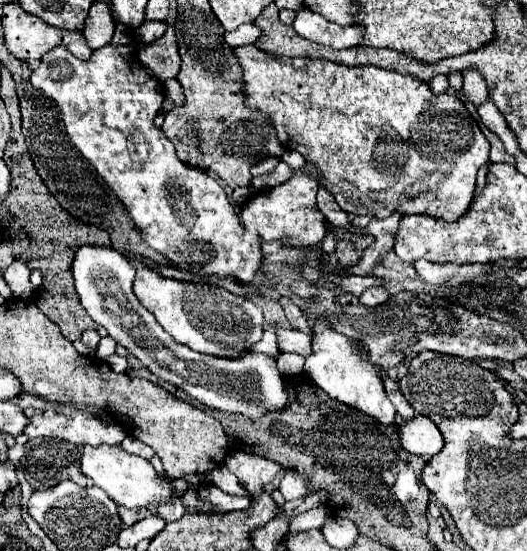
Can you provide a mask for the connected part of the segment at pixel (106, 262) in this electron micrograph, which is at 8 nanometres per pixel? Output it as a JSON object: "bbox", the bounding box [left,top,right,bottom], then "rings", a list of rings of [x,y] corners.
{"bbox":[73,245,287,419],"rings":[[[83,245],[77,249],[73,261],[73,279],[83,309],[97,325],[107,331],[109,337],[129,349],[151,373],[177,385],[207,407],[241,413],[249,419],[259,419],[263,413],[277,411],[287,405],[287,391],[273,357],[245,353],[239,359],[219,359],[215,355],[191,351],[187,345],[181,345],[169,337],[159,327],[155,317],[139,305],[131,291],[133,277],[135,269],[113,247]]]}

